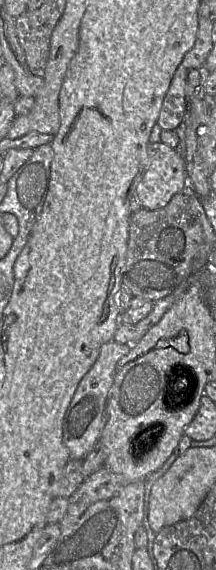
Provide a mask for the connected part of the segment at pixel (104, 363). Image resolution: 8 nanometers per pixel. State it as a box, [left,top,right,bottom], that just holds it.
[62,340,132,460]

